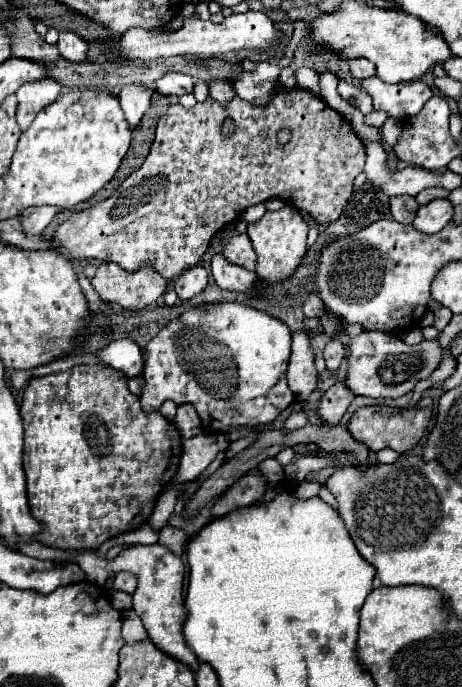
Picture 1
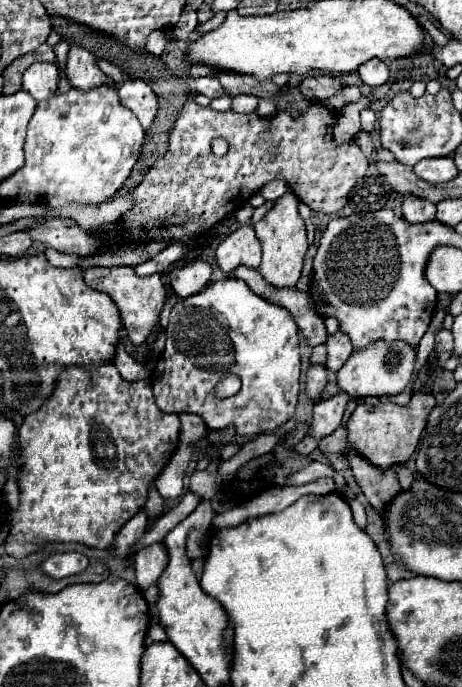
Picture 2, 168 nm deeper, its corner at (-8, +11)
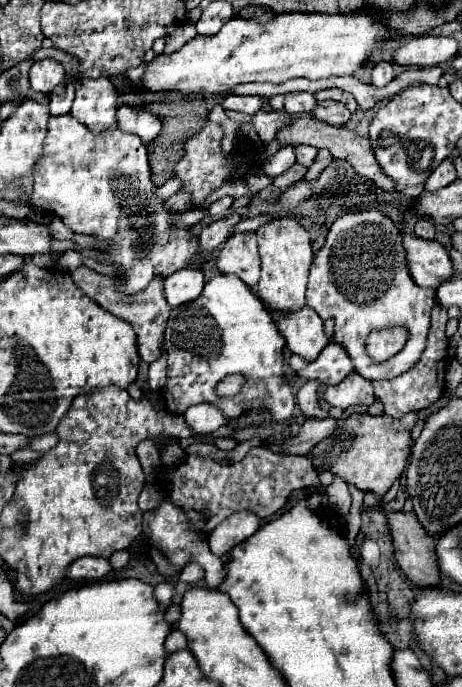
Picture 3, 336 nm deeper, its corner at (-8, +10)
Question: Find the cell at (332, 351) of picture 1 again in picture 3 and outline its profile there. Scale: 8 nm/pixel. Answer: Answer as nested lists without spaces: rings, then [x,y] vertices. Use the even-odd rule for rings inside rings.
[[[330,341],[324,353],[320,353],[318,359],[308,363],[304,369],[296,371],[296,375],[304,379],[316,379],[324,385],[336,385],[344,381],[344,377],[348,377],[348,373],[352,371],[354,371],[354,365],[348,359],[348,353],[338,343]]]

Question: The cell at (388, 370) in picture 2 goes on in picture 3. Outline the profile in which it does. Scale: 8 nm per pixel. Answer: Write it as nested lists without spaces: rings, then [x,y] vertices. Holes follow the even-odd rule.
[[[350,373],[340,385],[326,387],[324,399],[330,407],[348,409],[352,405],[372,405],[374,393],[372,393],[372,381],[360,377],[358,373]]]

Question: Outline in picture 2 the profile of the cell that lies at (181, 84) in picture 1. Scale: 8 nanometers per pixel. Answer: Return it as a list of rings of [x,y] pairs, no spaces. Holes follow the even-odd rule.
[[[210,76],[194,78],[194,90],[200,94],[206,94],[208,98],[216,98],[216,96],[224,94],[224,88],[220,86],[220,82],[216,78],[210,78]]]

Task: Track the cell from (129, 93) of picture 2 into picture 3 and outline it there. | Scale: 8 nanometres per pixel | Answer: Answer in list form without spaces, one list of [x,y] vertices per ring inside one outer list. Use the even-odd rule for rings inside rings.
[[[124,105],[118,109],[118,129],[122,129],[124,133],[134,133],[144,143],[150,143],[160,133],[162,123],[158,117],[142,107]]]

